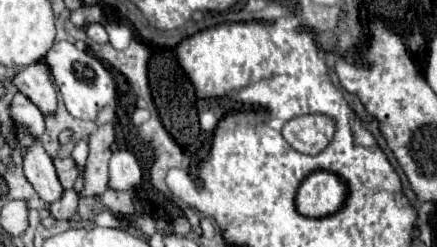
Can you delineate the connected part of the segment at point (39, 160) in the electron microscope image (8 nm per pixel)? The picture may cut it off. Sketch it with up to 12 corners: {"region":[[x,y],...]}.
{"region":[[25,130],[17,134],[27,148],[27,180],[41,200],[57,202],[63,186],[41,142]]}

